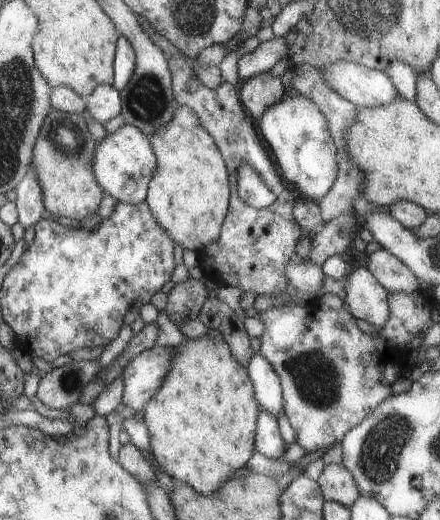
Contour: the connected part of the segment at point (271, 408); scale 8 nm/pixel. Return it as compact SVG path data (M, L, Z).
M254 353L247 363L250 377L254 379L255 398L262 410L273 416L281 416L284 409L282 384L269 360L260 353Z

